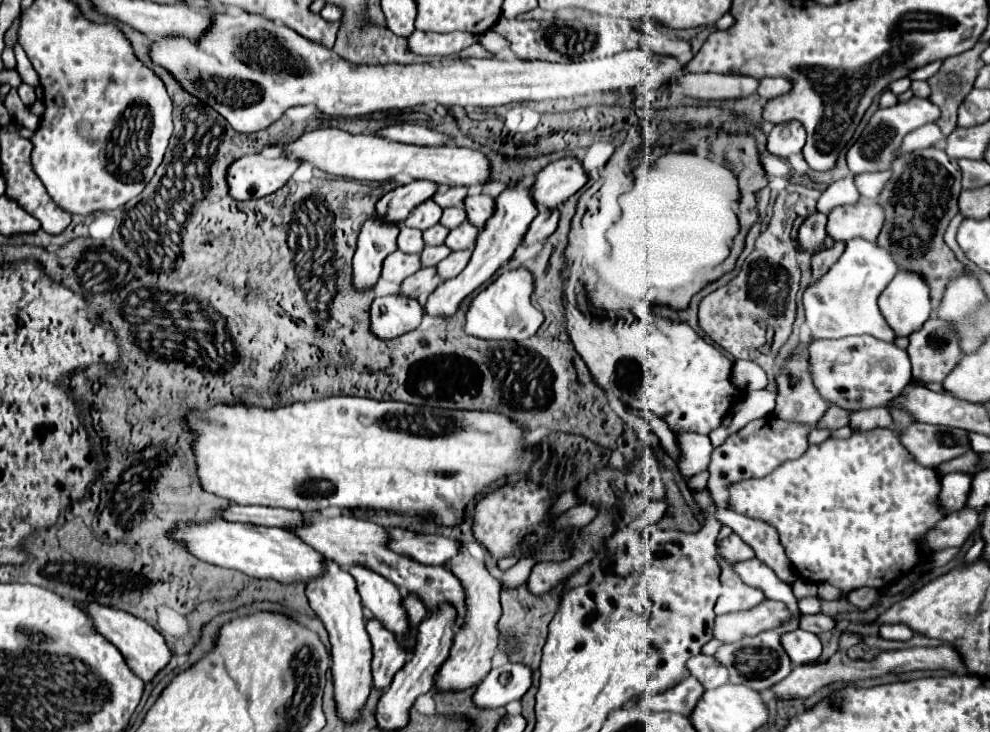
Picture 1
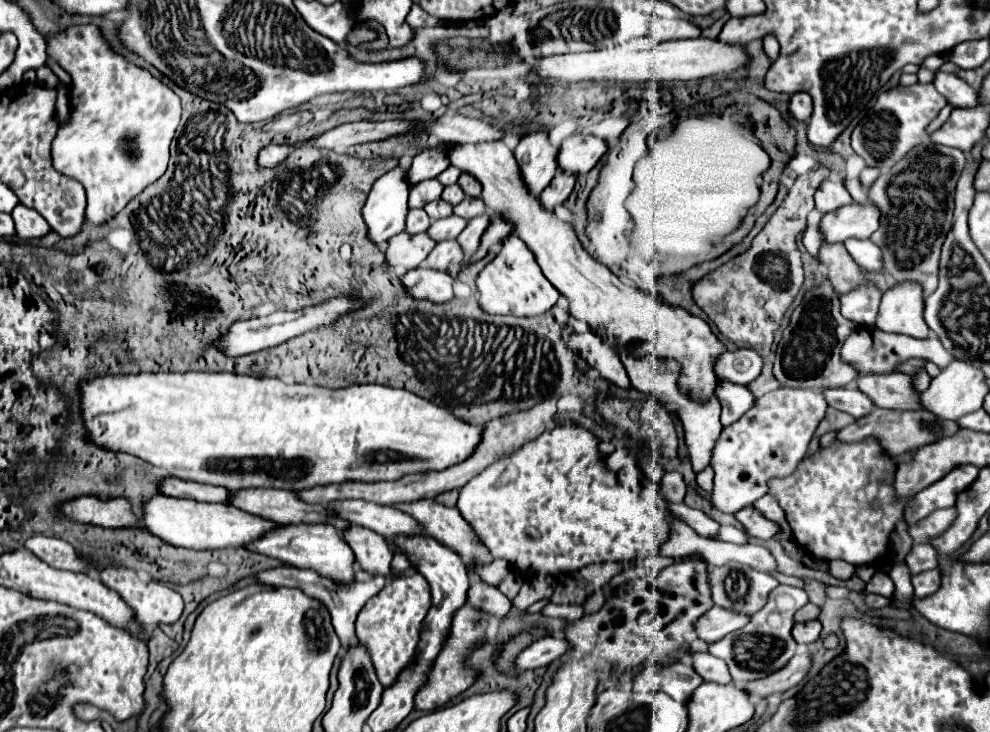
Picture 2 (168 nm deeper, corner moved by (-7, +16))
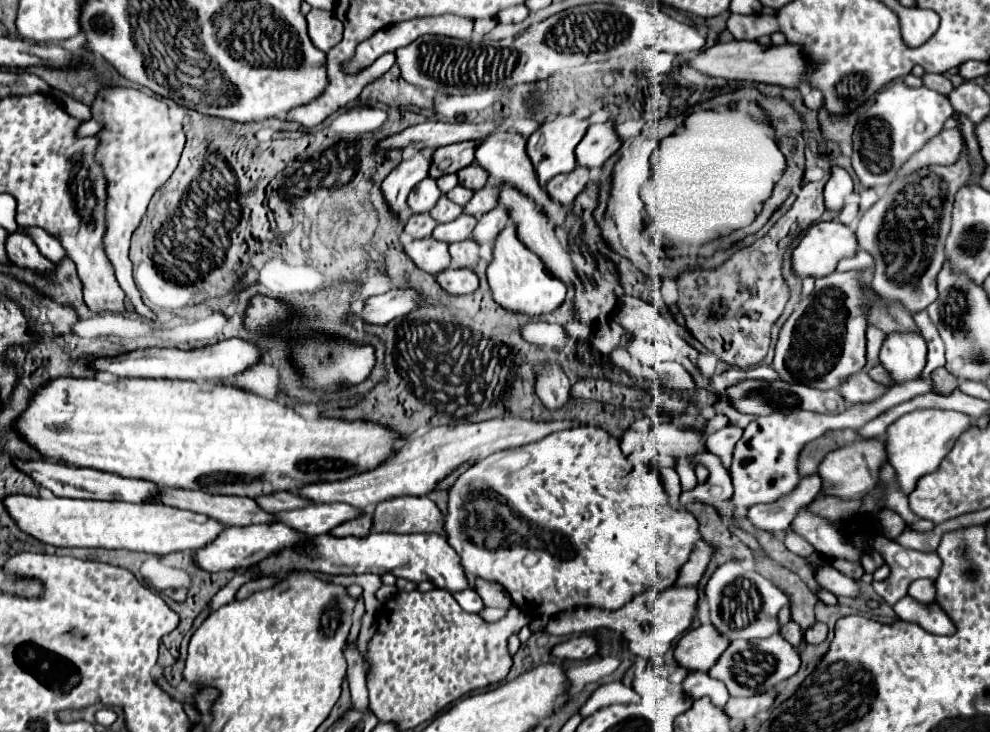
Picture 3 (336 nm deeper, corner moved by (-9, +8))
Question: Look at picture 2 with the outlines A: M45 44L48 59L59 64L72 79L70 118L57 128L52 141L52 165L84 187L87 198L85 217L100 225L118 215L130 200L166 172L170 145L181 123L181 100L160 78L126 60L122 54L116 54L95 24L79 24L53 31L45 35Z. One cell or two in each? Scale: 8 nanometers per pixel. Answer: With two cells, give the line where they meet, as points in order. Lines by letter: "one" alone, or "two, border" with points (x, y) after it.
A: one

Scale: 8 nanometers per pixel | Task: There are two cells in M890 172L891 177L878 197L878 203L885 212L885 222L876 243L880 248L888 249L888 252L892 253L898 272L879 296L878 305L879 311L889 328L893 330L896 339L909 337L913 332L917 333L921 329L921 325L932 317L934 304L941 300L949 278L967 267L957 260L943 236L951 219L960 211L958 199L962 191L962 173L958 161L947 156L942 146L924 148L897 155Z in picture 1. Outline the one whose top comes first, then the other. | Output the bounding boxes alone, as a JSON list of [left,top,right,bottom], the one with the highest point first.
[[876,146,967,304],[878,270,934,338]]

